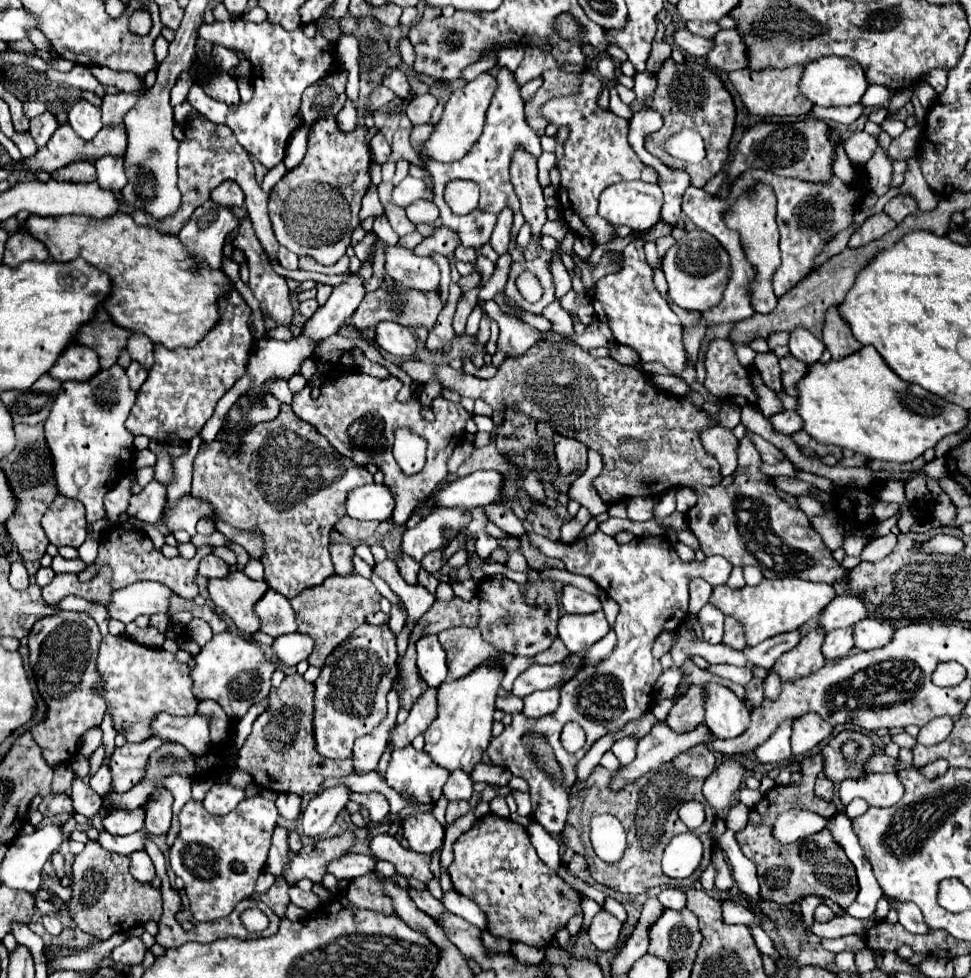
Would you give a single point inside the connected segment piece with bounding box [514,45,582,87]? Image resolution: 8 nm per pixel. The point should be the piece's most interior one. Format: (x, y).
(535, 61)

